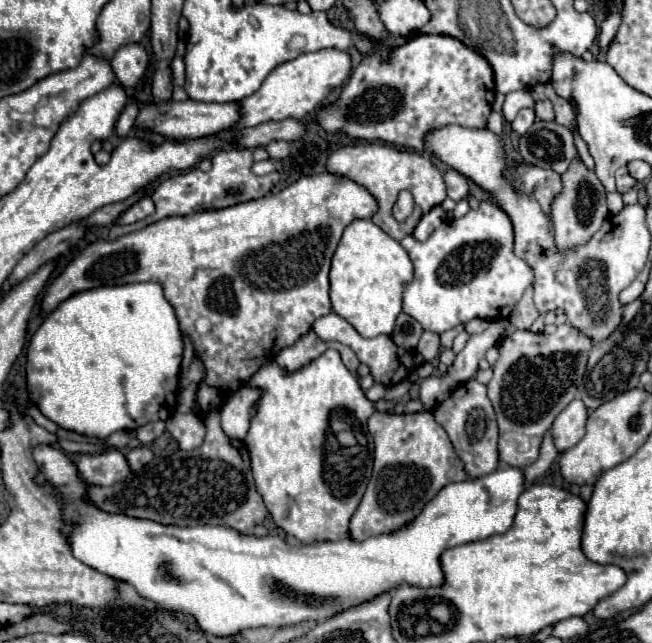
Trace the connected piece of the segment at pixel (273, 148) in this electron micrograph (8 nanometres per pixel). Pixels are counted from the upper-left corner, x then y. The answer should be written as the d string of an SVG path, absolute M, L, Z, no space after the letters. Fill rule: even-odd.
M281 140L279 142L271 142L265 148L267 148L269 156L275 158L275 160L281 160L281 158L285 158L290 153L290 145L287 142L281 142Z

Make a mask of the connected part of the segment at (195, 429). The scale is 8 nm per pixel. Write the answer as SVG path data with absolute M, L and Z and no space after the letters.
M175 412L167 420L167 430L179 442L181 450L197 448L205 438L205 424L197 414L179 414Z

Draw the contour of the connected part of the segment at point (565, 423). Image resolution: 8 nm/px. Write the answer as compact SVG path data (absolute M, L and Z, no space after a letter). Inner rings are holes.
M575 398L553 422L551 434L555 438L555 444L559 448L559 452L575 446L585 432L585 424L587 424L587 408L585 404Z

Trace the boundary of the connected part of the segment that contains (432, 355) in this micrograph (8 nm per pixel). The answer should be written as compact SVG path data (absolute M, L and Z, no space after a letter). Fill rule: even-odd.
M423 332L419 344L417 344L417 352L427 360L435 360L439 356L439 350L441 350L441 344L439 344L439 334L435 332Z

